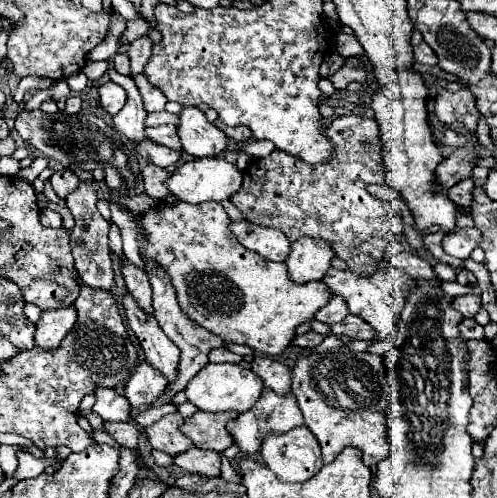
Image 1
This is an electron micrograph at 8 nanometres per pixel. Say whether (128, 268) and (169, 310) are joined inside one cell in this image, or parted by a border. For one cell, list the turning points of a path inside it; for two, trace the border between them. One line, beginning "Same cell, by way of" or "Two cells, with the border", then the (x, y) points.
Two cells, with the border (146, 272), (146, 275), (148, 276), (152, 288), (152, 305), (154, 308), (154, 317)

